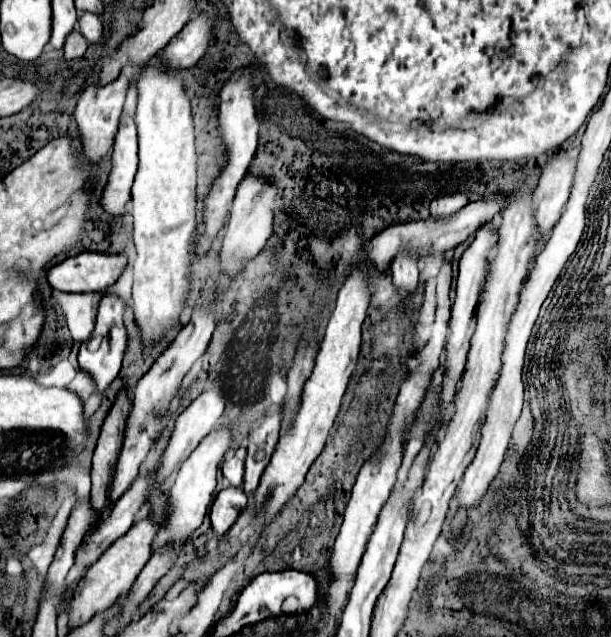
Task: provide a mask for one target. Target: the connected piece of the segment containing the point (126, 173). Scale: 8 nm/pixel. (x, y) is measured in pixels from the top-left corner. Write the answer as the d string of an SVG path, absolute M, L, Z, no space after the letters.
M130 114L120 118L120 128L114 140L112 152L112 172L102 194L102 208L114 216L126 212L126 202L130 200L130 188L138 170L138 136L136 124Z

